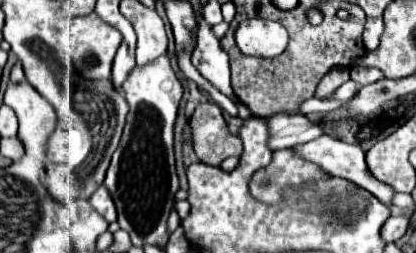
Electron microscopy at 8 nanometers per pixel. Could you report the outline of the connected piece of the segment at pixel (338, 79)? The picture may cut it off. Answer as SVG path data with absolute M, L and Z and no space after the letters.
M332 68L320 82L316 88L316 96L318 98L326 98L328 94L332 94L338 86L342 86L348 80L348 68Z

